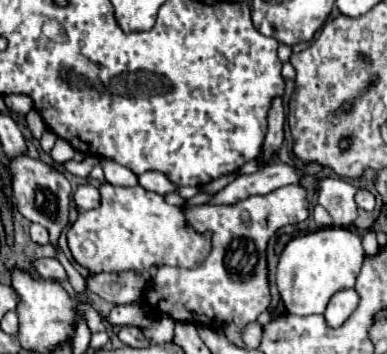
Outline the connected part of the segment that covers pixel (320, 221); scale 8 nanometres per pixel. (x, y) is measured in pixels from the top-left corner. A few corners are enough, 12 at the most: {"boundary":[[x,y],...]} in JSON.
{"boundary":[[322,205],[314,207],[312,217],[318,227],[332,227],[330,213]]}

